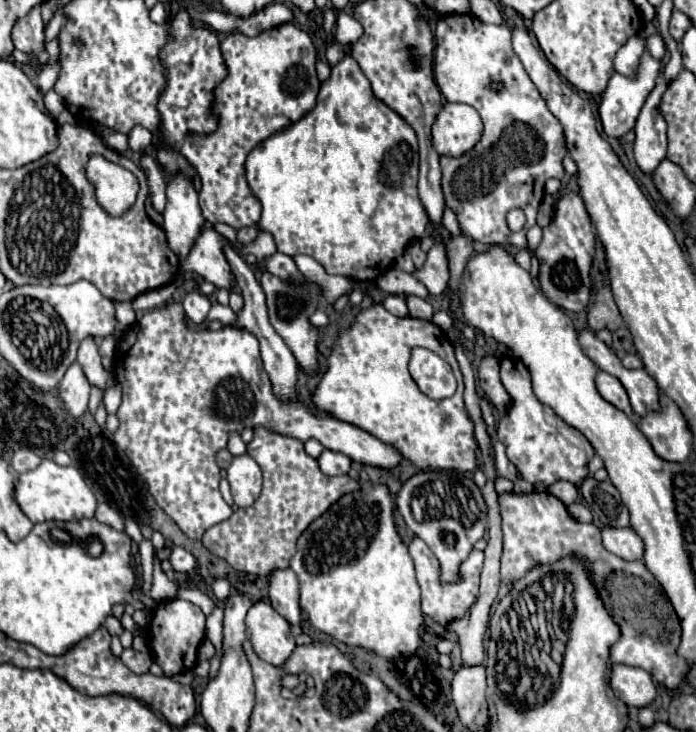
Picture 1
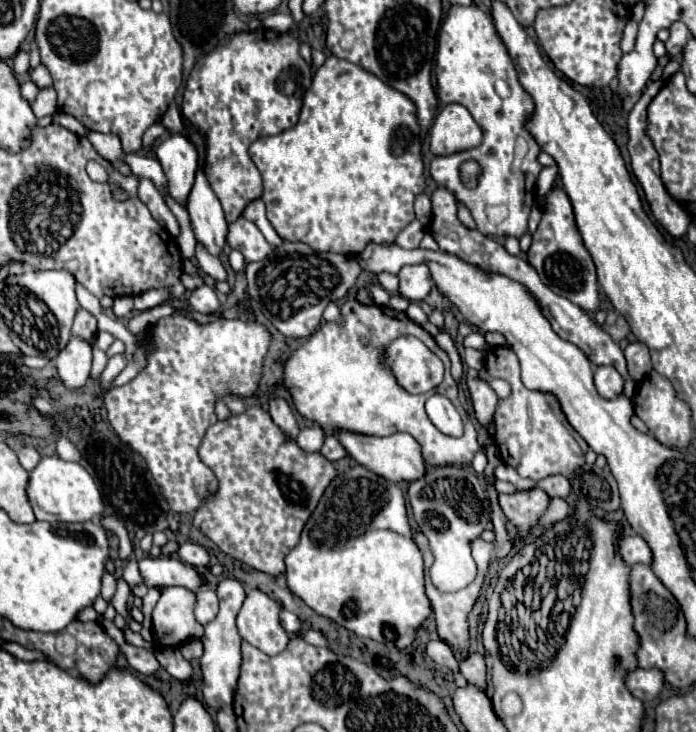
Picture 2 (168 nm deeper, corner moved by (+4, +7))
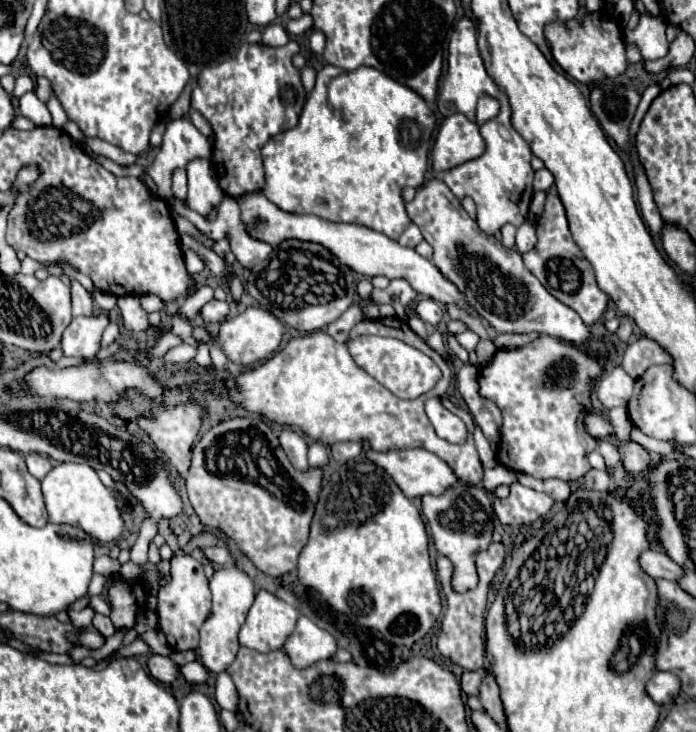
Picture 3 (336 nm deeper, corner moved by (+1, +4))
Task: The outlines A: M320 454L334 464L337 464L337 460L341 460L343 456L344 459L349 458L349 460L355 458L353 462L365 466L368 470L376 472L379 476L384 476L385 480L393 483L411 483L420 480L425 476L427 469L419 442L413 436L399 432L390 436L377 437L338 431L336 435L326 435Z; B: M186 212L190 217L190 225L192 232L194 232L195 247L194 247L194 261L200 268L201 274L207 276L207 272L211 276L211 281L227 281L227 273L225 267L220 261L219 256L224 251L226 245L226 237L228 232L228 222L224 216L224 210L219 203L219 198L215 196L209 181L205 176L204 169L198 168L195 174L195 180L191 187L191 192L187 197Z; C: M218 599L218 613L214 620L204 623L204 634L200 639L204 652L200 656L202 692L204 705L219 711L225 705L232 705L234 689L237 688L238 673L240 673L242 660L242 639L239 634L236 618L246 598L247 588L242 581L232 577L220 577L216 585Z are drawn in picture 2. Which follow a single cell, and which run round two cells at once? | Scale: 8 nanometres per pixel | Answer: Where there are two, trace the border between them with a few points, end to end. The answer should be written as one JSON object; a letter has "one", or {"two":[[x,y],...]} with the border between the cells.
{"A":{"two":[[336,434],[342,446],[348,457]]},"B":{"two":[[195,241],[200,241],[211,254],[218,257]]},"C":"one"}

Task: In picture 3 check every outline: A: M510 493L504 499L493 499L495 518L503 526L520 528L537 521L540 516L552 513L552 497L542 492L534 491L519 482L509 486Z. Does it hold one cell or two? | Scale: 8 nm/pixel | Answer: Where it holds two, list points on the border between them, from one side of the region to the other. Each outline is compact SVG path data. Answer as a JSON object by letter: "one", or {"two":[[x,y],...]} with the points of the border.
{"A":"one"}

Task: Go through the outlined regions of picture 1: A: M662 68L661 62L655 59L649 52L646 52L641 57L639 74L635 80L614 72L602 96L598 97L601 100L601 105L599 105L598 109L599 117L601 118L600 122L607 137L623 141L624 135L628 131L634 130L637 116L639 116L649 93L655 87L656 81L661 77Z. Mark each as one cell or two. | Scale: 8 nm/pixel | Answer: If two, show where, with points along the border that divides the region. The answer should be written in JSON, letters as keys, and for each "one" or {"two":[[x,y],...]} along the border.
{"A":"one"}

